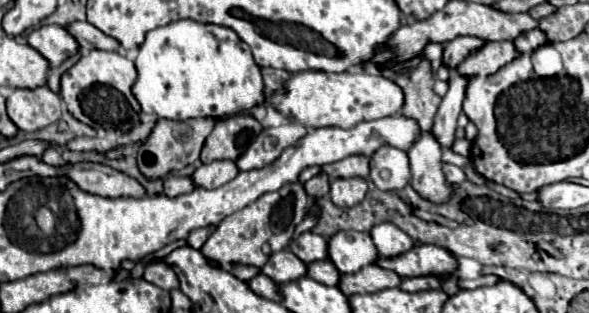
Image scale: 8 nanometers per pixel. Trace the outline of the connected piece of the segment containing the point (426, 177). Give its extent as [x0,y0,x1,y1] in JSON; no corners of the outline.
[407,132,451,202]

